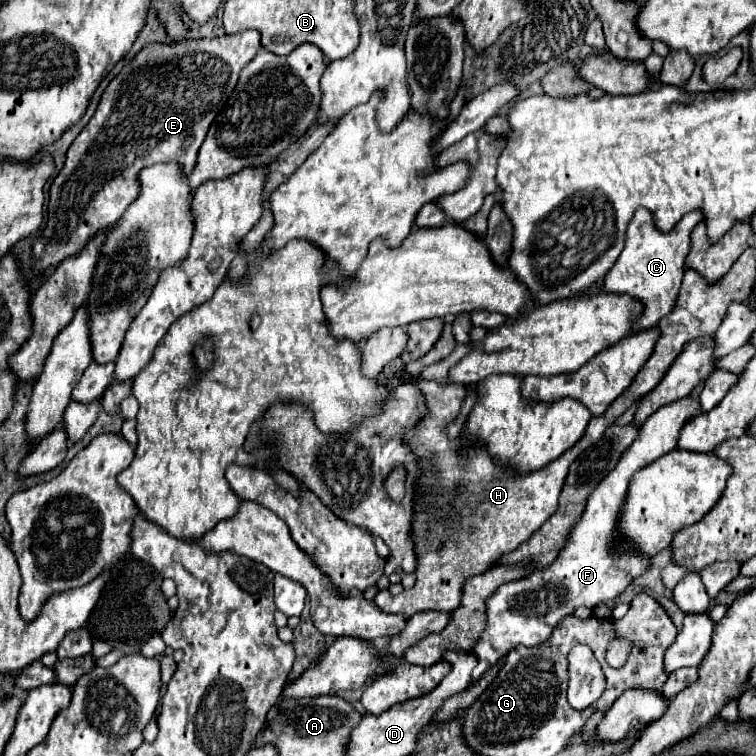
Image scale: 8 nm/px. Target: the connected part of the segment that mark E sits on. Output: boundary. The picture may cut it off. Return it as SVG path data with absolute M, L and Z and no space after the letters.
M242 31L238 35L224 35L224 37L216 37L216 39L184 39L184 41L178 41L178 43L150 43L146 45L132 61L130 65L126 65L120 75L116 79L110 81L110 85L106 87L102 99L100 99L100 105L94 113L94 117L90 119L90 123L82 129L82 133L74 139L74 143L70 145L68 153L66 153L66 163L62 167L62 171L58 173L58 177L54 179L54 183L50 185L50 205L48 205L48 223L42 231L42 235L38 239L34 239L32 243L32 269L34 273L44 273L46 269L50 267L56 267L60 261L68 259L68 257L74 257L78 255L84 245L102 229L110 229L112 225L116 225L116 221L122 217L122 213L128 209L128 205L132 201L136 201L138 193L140 193L140 185L138 185L138 173L148 167L148 165L154 165L154 163L166 163L166 161L172 161L172 159L178 159L182 163L182 169L186 175L190 175L194 171L194 165L196 165L196 159L198 159L198 149L200 145L204 143L204 137L210 129L210 123L214 121L214 117L220 113L220 107L224 107L224 103L228 101L232 89L236 87L236 81L238 81L238 75L240 71L256 57L256 53L262 49L262 43L260 43L260 33L258 31Z

